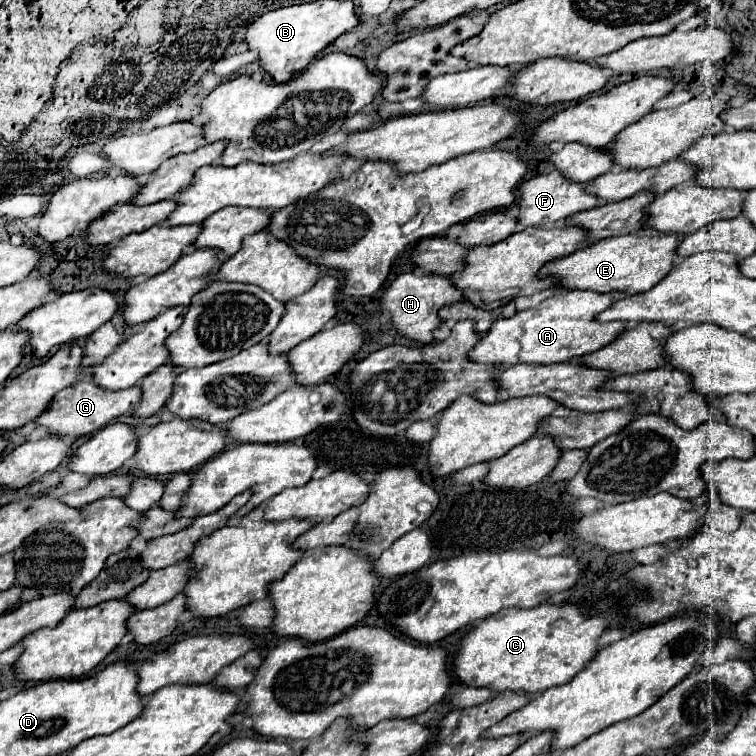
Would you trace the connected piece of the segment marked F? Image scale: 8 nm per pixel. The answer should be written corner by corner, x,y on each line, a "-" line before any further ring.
560,172
538,174
518,186
518,198
516,198
518,216
516,216
516,220
524,226
548,228
556,222
562,222
570,214
590,210
598,204
600,204
600,200
594,200
594,196
586,196
586,184
568,184
568,180

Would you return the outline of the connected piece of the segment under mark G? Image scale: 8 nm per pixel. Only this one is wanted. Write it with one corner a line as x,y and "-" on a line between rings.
82,380
82,382
76,382
60,392
56,392
52,402
48,404
46,412
42,412
42,416
38,416
34,420
34,424
44,426
50,436
80,438
80,436
88,436
88,434
104,428
112,420
130,412
134,408
134,404
138,404
138,400
140,400
138,386
128,388
128,390
118,390
118,392
106,392
104,388
98,388
96,384
92,384
90,380

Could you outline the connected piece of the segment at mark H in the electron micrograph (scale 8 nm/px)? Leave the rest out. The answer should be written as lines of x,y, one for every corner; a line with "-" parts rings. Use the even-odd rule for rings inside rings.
406,272
400,274
380,296
380,310
390,314
390,322
392,328
408,338
408,340
418,340
422,344
428,344
434,340
432,330
438,328
442,324
442,320
438,318
438,310
446,304
454,304
454,302
462,302
464,296
458,288
454,288
452,278
446,276
434,276
434,274
420,274
420,272

